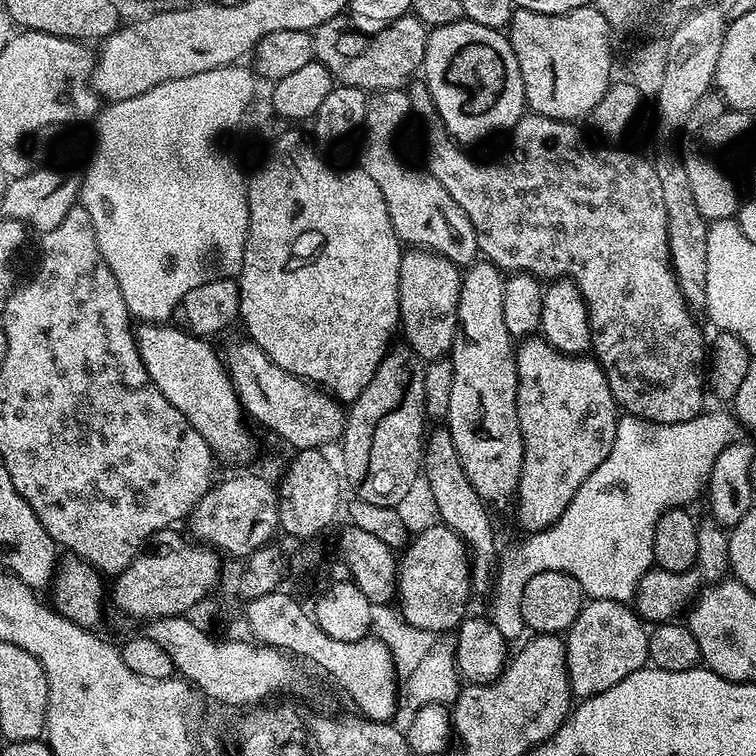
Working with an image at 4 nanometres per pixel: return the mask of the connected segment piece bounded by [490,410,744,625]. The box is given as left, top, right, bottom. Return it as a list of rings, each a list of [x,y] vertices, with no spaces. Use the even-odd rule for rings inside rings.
[[[705,410],[690,422],[681,424],[653,424],[641,416],[621,415],[616,421],[614,446],[606,462],[582,482],[565,512],[548,528],[531,533],[513,556],[499,557],[494,585],[496,605],[490,613],[492,623],[503,625],[504,619],[517,611],[526,582],[530,582],[534,574],[543,572],[570,574],[580,584],[585,597],[593,600],[631,601],[643,576],[654,568],[654,530],[660,515],[670,508],[691,505],[691,500],[699,492],[701,495],[707,485],[712,464],[722,450],[742,438],[741,434],[744,434],[743,427],[731,411]]]

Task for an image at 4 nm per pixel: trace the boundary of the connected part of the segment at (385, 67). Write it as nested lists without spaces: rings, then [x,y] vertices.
[[[409,14],[377,27],[373,36],[364,32],[343,32],[338,25],[336,20],[327,20],[312,32],[312,55],[319,64],[326,66],[326,70],[330,70],[333,81],[344,83],[345,89],[358,88],[368,94],[391,88],[403,89],[423,69],[429,29],[417,16]]]

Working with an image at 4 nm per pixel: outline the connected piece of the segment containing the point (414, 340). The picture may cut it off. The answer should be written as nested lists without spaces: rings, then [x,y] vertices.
[[[409,247],[400,257],[400,323],[402,336],[408,339],[407,347],[421,360],[443,360],[452,351],[458,335],[456,315],[460,297],[462,272],[457,265],[437,252],[426,248]]]

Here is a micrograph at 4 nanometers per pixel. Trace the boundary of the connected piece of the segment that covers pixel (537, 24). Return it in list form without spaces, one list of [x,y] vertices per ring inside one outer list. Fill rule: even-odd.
[[[585,6],[562,14],[542,14],[534,10],[516,8],[506,35],[517,56],[527,107],[535,115],[572,122],[577,119],[575,116],[587,117],[600,107],[600,99],[610,90],[611,84],[608,83],[612,80],[612,44],[608,41],[608,23],[599,10]]]

